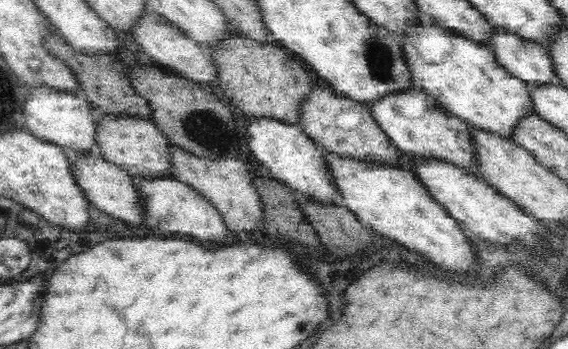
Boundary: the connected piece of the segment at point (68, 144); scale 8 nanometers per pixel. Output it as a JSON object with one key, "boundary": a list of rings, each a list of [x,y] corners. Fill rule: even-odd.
{"boundary":[[[29,87],[24,104],[25,126],[36,138],[51,142],[66,152],[94,153],[96,146],[96,118],[91,104],[80,94],[59,91],[52,87]]]}

